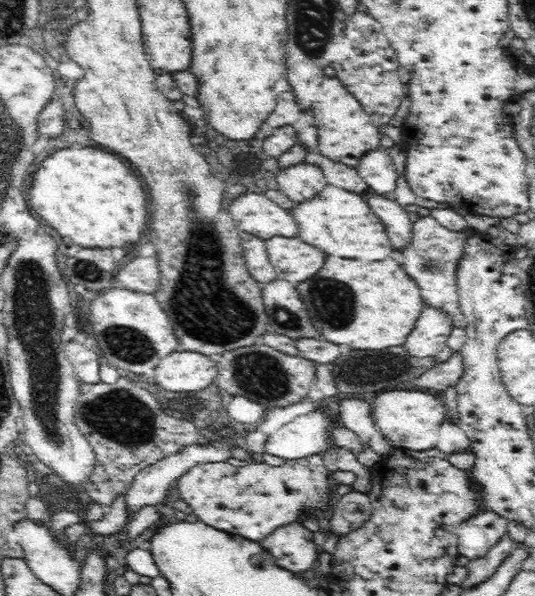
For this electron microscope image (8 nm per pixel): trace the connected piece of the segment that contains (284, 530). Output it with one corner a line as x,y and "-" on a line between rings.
295,521
275,529
259,541
274,564
291,572
305,572
318,566
317,546
313,533

